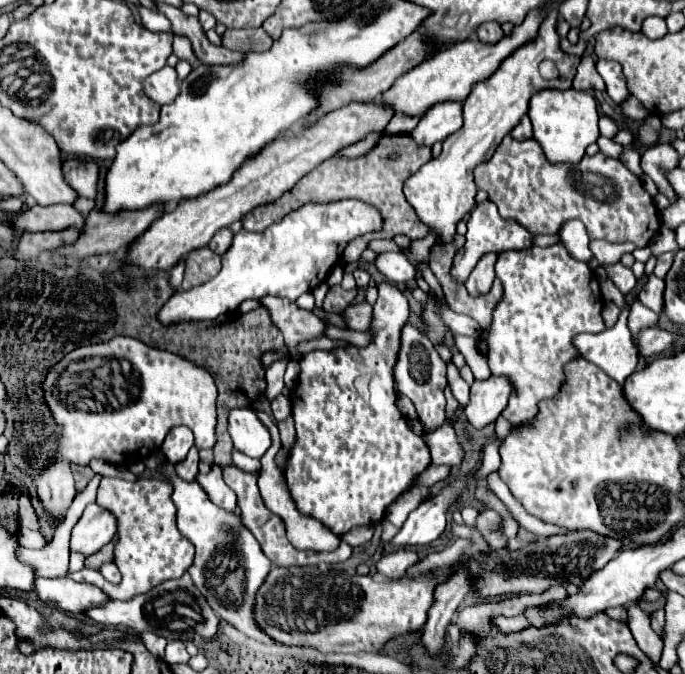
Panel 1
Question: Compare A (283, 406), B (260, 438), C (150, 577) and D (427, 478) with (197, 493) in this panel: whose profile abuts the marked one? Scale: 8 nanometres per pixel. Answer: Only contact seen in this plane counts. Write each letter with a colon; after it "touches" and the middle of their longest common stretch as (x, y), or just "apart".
A: apart
B: apart
C: touches (178, 527)
D: apart

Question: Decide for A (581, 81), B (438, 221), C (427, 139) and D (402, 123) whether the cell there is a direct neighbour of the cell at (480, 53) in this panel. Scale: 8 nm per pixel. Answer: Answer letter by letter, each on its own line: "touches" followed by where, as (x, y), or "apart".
A: apart
B: touches (506, 57)
C: touches (441, 102)
D: touches (406, 115)

